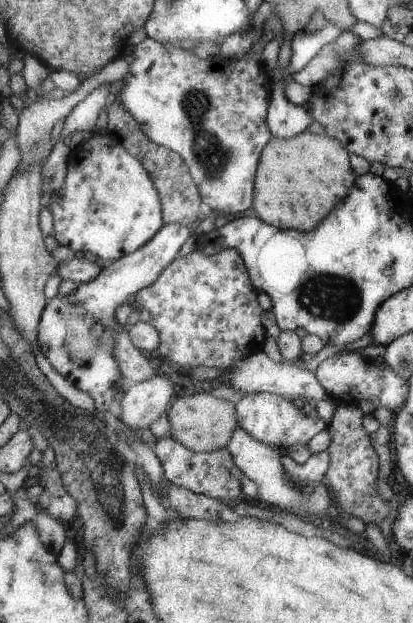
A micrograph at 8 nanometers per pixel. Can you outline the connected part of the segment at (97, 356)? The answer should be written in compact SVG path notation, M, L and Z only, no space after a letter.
M165 224L164 228L148 244L139 248L132 254L127 254L114 262L107 263L102 272L94 279L84 284L78 285L78 290L70 296L60 296L57 294L49 300L45 311L42 313L42 320L38 327L38 340L42 347L42 352L46 353L52 366L67 378L74 386L89 392L94 398L97 412L113 412L118 388L122 388L122 382L125 380L118 360L114 358L114 342L118 328L123 325L116 319L116 310L122 304L133 303L134 296L143 288L148 288L154 284L155 280L160 278L162 272L166 270L171 262L176 260L180 246L188 242L190 236L194 236L200 226L184 226L184 224Z

